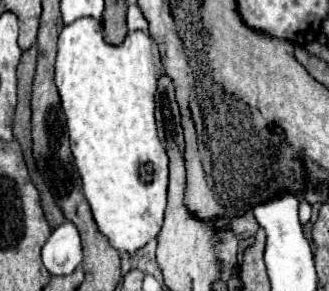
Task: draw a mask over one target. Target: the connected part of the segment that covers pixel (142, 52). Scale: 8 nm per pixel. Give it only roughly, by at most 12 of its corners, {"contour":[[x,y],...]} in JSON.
{"contour":[[59,35],[55,83],[99,231],[157,237],[169,157],[153,39]]}

